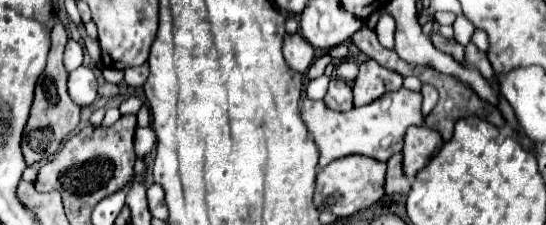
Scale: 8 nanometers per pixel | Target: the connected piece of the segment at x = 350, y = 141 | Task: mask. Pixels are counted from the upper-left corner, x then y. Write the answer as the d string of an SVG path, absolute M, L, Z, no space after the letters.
M398 89L388 93L364 107L354 107L352 111L338 113L330 111L322 101L304 99L302 103L302 119L308 131L314 135L314 141L320 149L320 167L326 167L330 161L346 157L346 155L366 155L376 161L386 163L394 153L402 151L404 133L410 125L422 125L422 95L410 89Z

